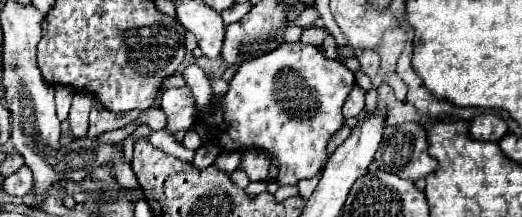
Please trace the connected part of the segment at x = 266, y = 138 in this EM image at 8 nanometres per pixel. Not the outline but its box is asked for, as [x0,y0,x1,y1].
[195,43,355,185]

